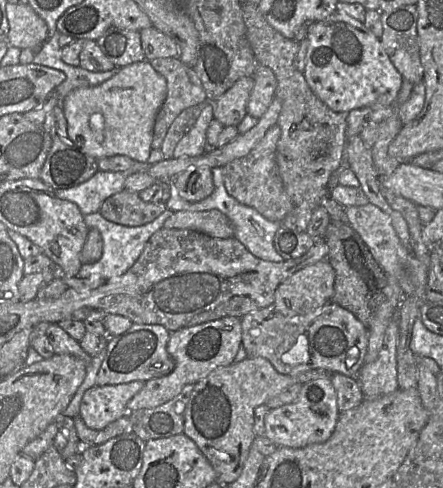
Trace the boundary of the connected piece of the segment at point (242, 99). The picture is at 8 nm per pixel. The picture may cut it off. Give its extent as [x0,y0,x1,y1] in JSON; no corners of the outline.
[214,76,254,126]

